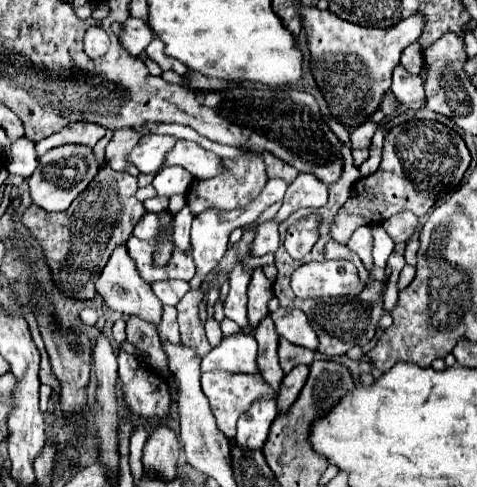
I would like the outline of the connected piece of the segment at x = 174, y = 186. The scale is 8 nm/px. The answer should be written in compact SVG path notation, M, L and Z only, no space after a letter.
M177 165L163 167L153 179L153 187L157 189L157 195L165 195L165 197L171 197L175 193L187 193L191 183L193 183L193 175Z

